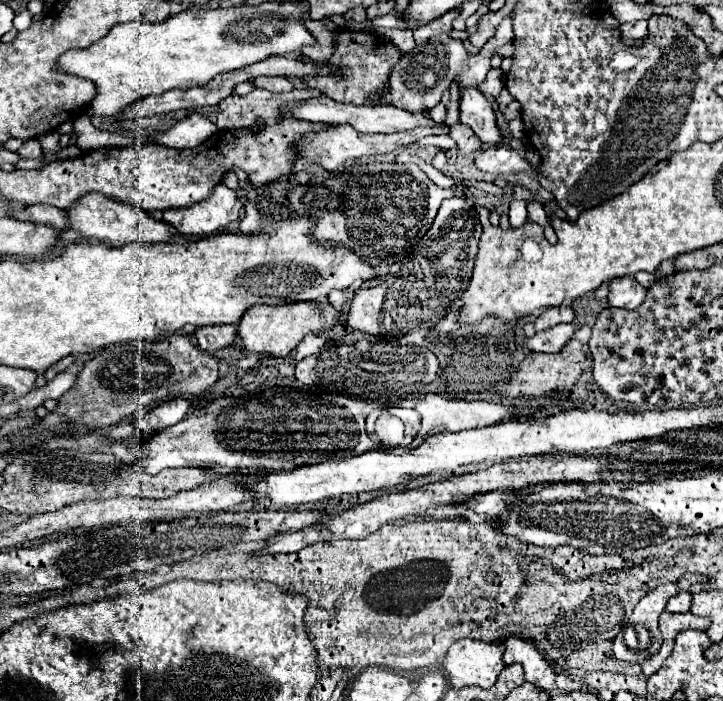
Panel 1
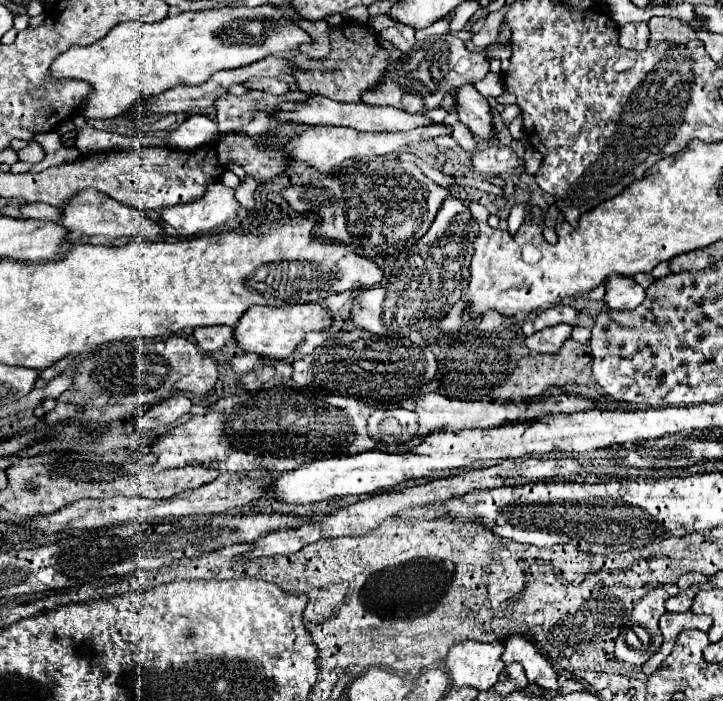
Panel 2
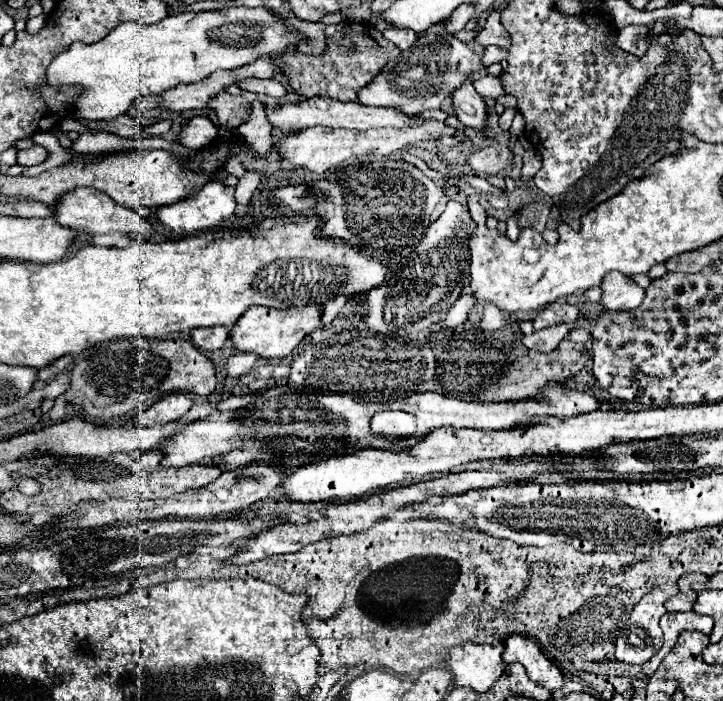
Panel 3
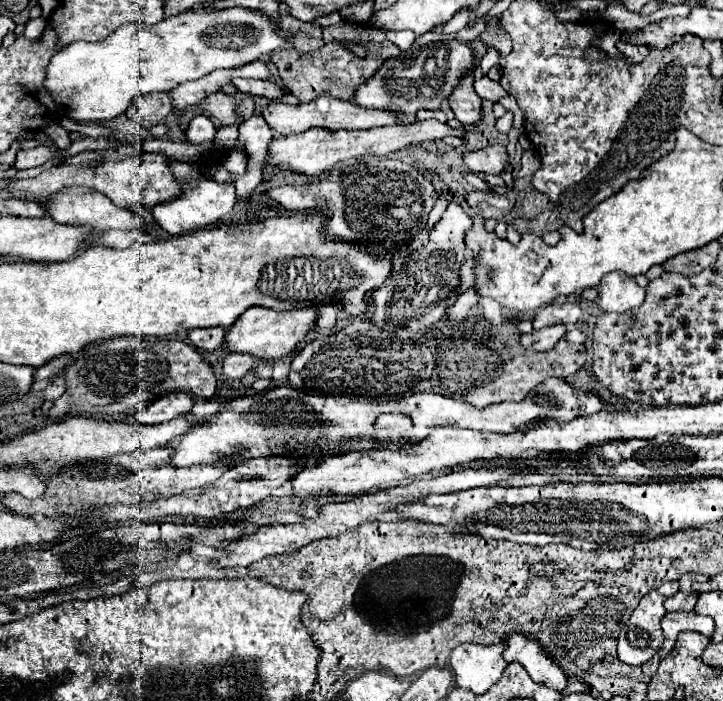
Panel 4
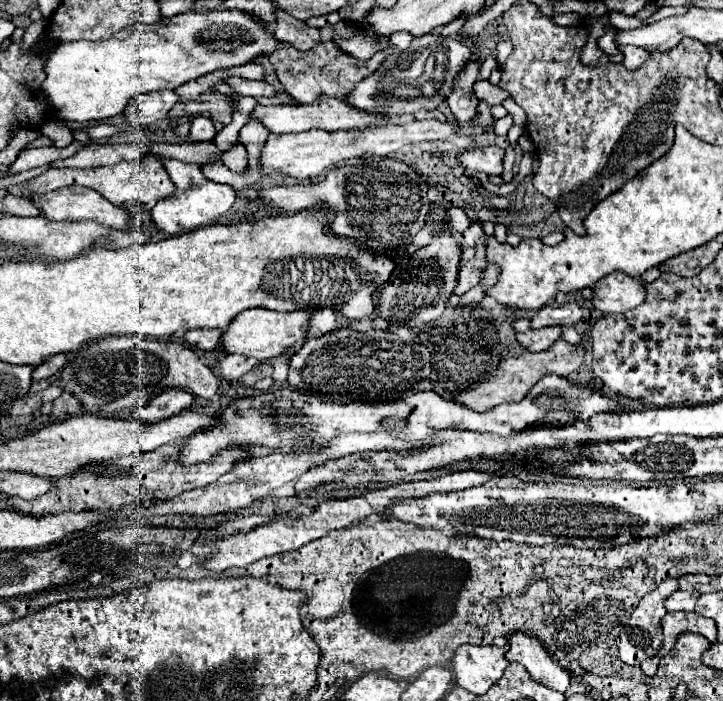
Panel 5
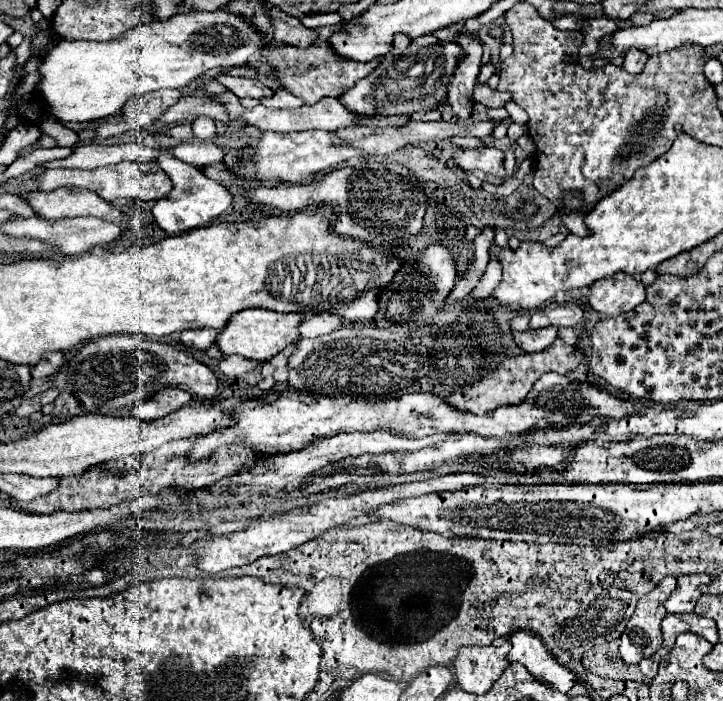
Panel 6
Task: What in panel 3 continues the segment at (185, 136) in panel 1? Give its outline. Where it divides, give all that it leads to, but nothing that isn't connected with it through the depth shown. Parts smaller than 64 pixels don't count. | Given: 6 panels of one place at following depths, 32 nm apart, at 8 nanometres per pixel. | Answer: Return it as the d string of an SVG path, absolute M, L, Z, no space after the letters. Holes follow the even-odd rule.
M194 116L180 132L178 142L188 148L204 148L216 140L218 128L208 116Z

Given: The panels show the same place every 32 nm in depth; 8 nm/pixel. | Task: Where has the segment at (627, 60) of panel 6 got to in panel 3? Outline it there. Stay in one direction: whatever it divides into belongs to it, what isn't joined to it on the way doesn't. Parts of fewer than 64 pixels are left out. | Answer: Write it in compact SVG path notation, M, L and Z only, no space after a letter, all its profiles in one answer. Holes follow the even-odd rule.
M626 26L618 32L616 46L632 56L642 56L644 50L648 50L648 40L646 40L646 26Z

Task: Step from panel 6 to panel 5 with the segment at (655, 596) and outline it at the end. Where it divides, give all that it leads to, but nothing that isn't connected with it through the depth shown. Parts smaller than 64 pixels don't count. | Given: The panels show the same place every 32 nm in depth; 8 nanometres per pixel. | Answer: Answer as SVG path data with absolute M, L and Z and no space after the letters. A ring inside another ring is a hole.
M666 578L648 592L632 612L624 632L620 634L620 660L640 666L662 646L662 618L666 614L664 600L678 588L678 580Z

